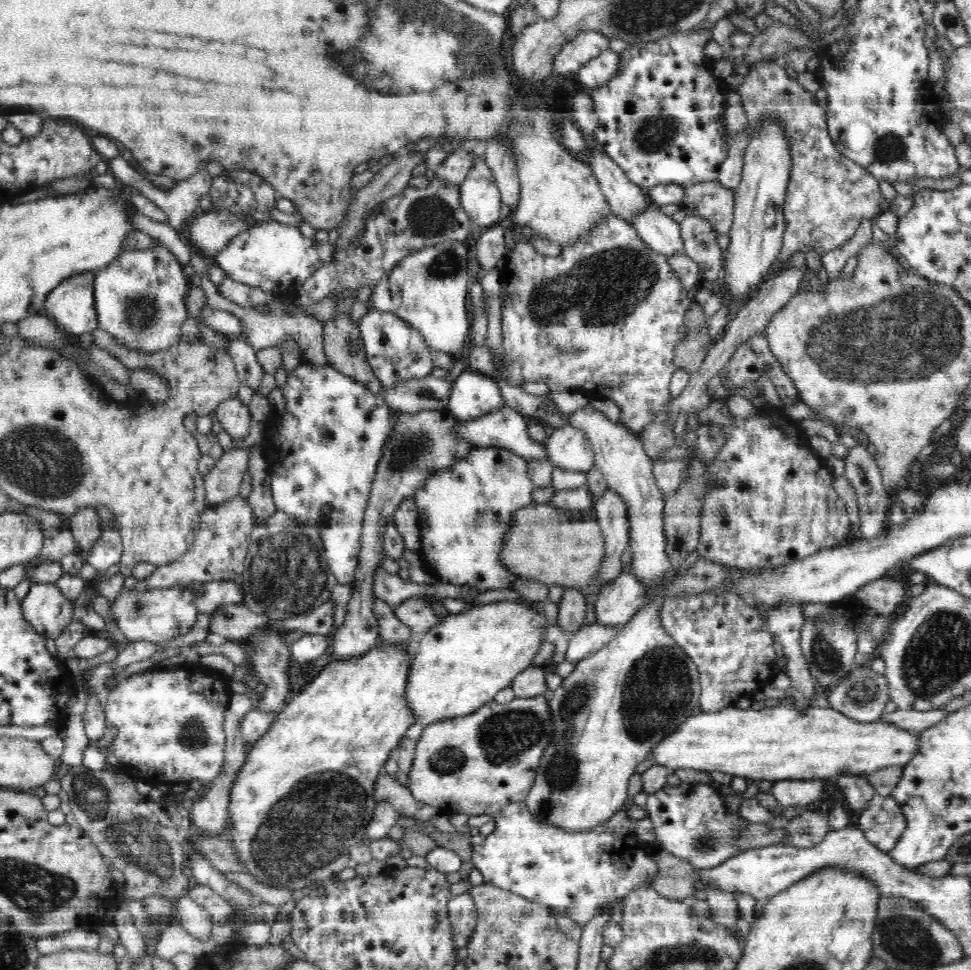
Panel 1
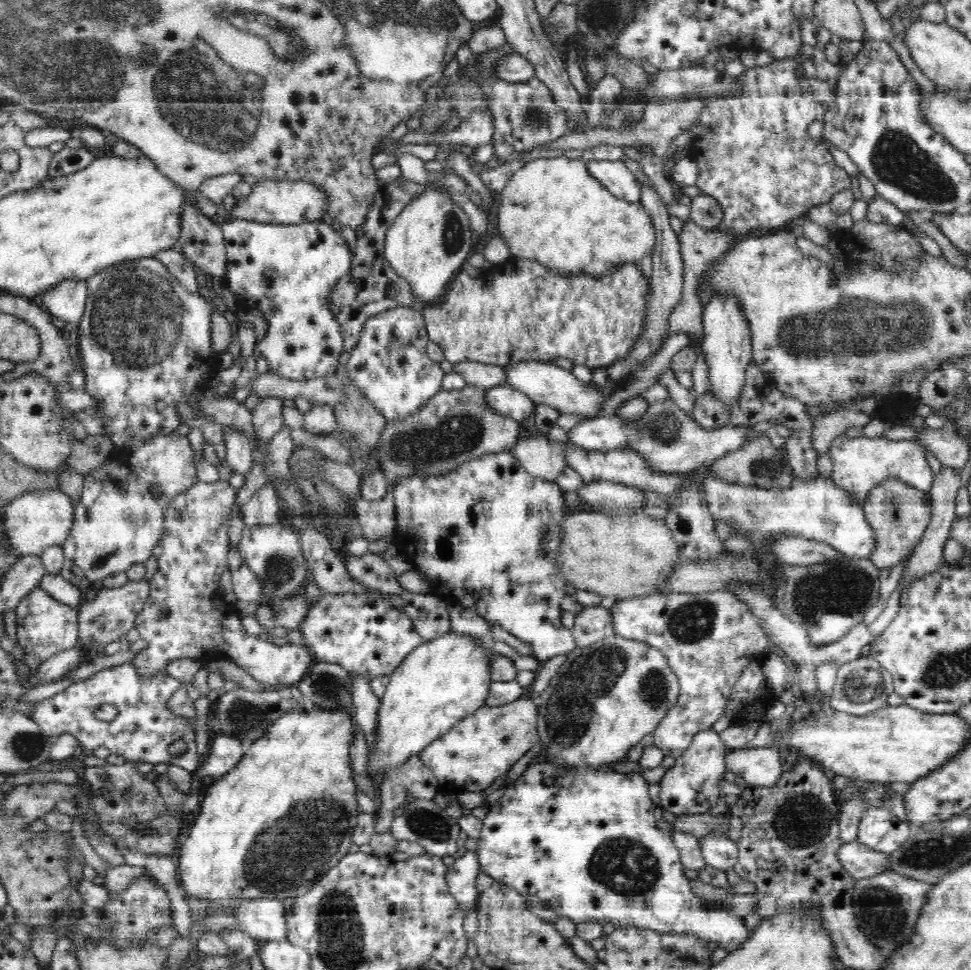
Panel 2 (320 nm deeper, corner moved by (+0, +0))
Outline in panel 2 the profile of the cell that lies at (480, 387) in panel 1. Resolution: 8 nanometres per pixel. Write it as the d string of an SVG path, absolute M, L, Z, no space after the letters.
M506 384L486 389L484 397L494 411L518 422L528 418L535 410L536 404L528 396Z

